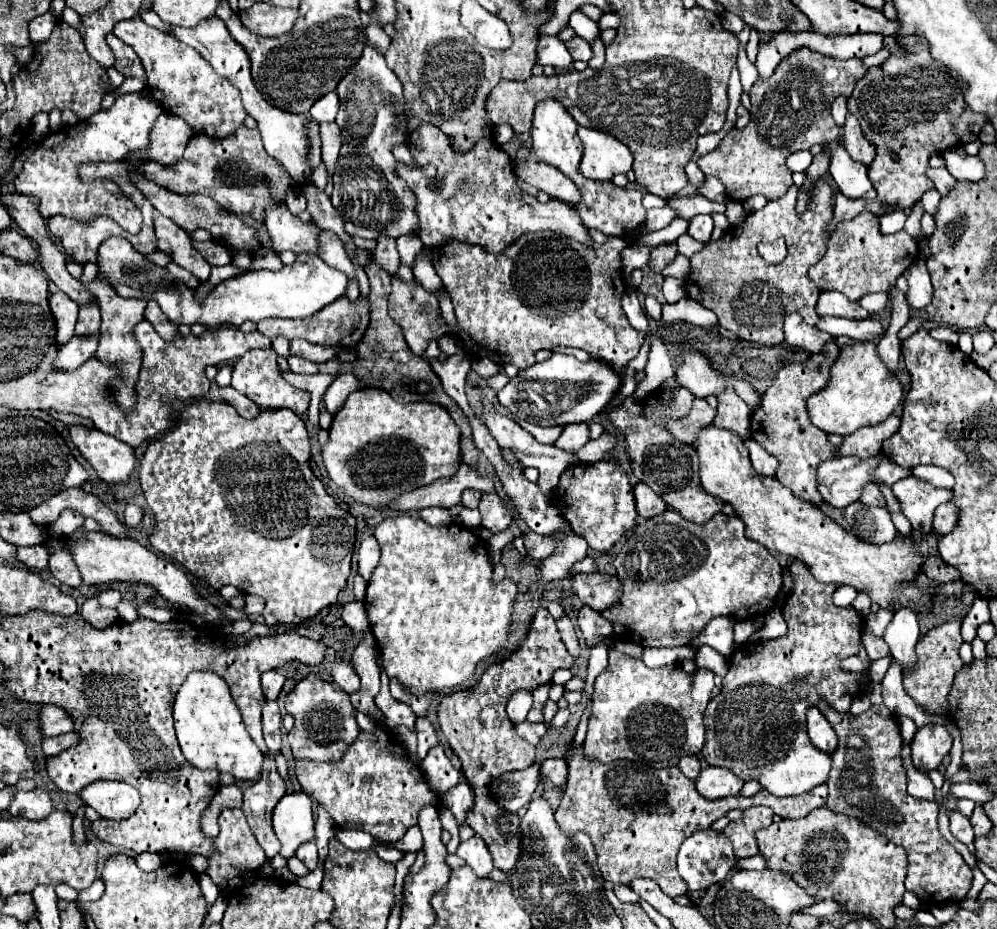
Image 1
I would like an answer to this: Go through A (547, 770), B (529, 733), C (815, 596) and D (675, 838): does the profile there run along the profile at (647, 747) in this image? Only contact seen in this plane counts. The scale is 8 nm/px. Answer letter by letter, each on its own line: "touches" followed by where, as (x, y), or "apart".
A: apart
B: apart
C: touches (704, 726)
D: touches (625, 759)

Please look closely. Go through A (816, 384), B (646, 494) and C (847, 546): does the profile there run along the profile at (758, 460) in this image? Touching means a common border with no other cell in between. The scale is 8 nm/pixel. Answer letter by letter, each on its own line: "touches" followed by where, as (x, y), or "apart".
A: touches (768, 452)
B: apart
C: touches (752, 466)

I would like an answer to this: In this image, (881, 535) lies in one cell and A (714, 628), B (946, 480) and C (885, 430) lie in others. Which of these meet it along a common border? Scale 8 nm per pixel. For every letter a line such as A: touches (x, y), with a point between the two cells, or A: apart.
A: apart
B: apart
C: apart

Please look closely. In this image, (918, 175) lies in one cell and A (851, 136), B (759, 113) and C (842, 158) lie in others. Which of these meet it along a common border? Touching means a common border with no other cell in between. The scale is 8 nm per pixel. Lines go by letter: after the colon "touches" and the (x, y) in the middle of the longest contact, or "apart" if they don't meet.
A: touches (864, 137)
B: touches (857, 82)
C: touches (868, 177)

